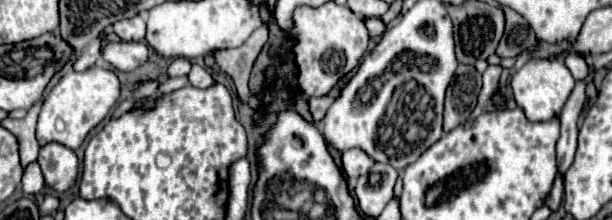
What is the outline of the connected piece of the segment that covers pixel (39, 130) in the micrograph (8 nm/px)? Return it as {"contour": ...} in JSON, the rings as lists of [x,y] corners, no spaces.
{"contour":[[[94,66],[86,72],[66,72],[60,82],[50,90],[50,94],[42,102],[42,110],[36,126],[36,140],[40,146],[58,142],[76,150],[86,136],[110,114],[112,106],[120,96],[120,84],[114,72],[102,66]]]}

